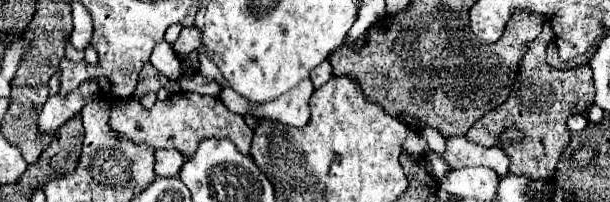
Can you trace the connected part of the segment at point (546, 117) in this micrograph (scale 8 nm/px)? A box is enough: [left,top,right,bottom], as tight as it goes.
[467,22,593,180]

